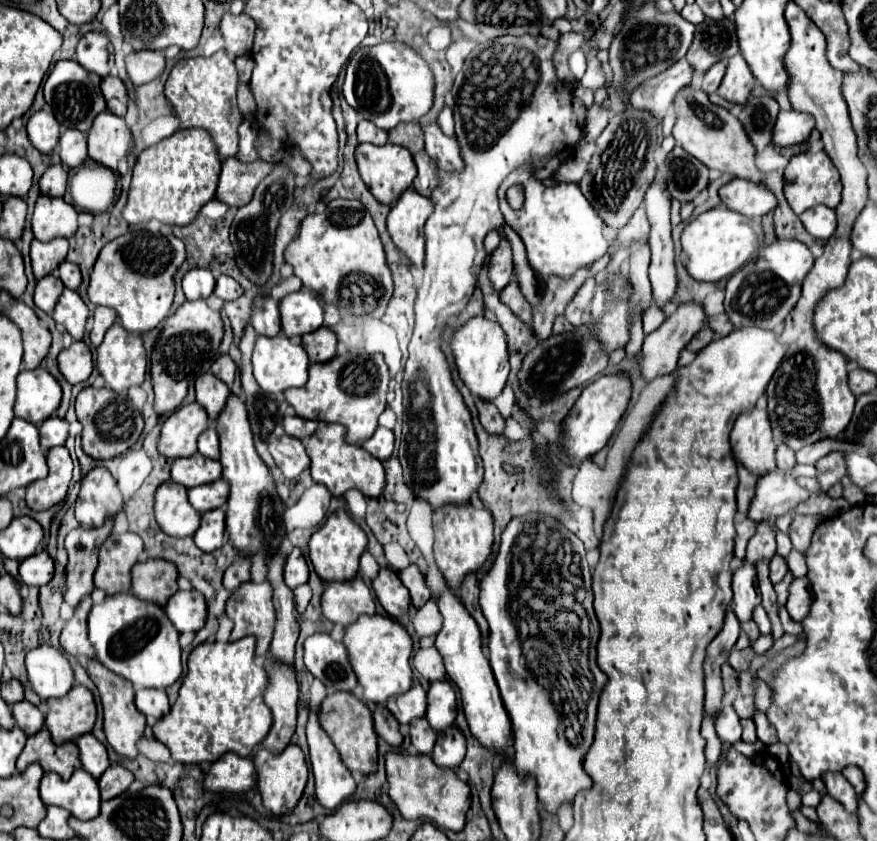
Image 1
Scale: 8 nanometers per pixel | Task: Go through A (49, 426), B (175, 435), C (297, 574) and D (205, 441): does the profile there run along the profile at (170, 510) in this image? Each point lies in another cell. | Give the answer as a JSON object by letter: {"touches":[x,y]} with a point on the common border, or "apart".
{"A":"apart","B":"apart","C":"apart","D":"apart"}

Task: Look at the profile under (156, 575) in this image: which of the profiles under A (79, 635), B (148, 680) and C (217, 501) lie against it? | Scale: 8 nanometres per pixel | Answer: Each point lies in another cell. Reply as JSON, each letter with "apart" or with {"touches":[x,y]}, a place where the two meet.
{"A":"apart","B":{"touches":[146,601]},"C":"apart"}

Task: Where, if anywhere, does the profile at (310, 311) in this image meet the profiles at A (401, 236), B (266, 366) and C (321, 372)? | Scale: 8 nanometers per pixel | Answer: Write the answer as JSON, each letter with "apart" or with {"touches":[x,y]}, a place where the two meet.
{"A":"apart","B":{"touches":[286,335]},"C":"apart"}

